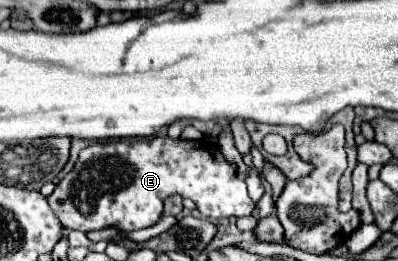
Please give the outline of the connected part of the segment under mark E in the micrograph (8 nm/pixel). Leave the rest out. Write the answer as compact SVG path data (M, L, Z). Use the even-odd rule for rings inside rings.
M170 137L92 143L80 151L74 169L62 177L48 203L66 229L88 233L118 227L130 233L156 225L166 197L174 193L192 199L204 217L230 217L224 211L238 211L234 217L242 217L252 215L254 209L246 183L238 179L236 169L224 159L216 143L210 139L174 141Z

